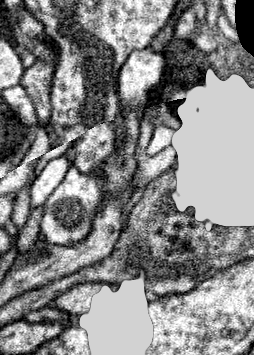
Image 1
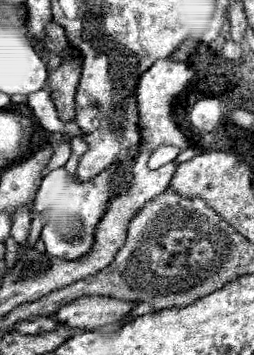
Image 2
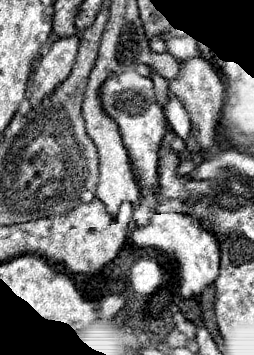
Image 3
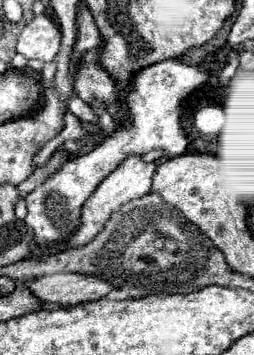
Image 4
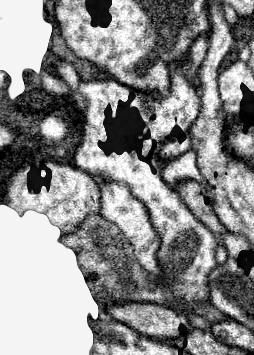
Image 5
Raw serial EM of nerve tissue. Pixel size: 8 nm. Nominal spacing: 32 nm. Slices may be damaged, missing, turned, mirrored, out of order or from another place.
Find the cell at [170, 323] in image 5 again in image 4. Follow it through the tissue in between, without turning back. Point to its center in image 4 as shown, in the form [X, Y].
[69, 290]

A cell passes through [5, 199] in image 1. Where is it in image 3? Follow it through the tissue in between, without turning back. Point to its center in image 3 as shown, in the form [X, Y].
[184, 49]

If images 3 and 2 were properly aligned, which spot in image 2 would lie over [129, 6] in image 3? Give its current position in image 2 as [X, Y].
[2, 296]

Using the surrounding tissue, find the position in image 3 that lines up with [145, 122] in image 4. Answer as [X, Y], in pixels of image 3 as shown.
[176, 219]

